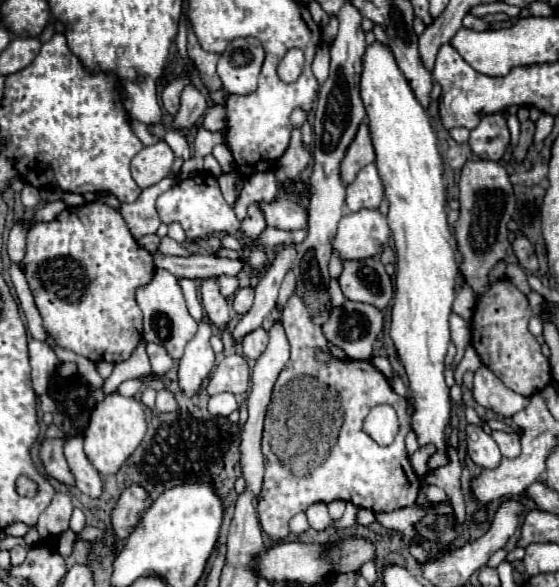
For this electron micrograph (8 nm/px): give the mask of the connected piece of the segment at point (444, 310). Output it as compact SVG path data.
M374 41L366 47L362 57L362 79L360 79L360 97L366 107L368 115L368 127L372 145L376 151L376 167L384 183L386 199L390 203L388 211L388 227L394 235L396 243L396 293L394 293L394 305L392 305L392 327L390 337L394 341L394 347L400 355L400 361L406 369L408 381L410 381L410 393L408 401L414 407L412 415L412 429L418 435L418 443L434 443L438 447L438 453L434 453L428 461L428 469L436 469L440 465L448 463L446 457L446 437L444 427L450 421L450 391L444 381L444 357L450 343L450 329L448 329L448 315L452 311L452 303L456 299L456 261L454 251L450 247L450 231L448 231L448 219L446 219L446 187L444 187L444 165L442 157L438 153L436 145L436 133L430 125L430 117L424 111L424 107L414 99L414 93L398 69L394 55L388 45Z

